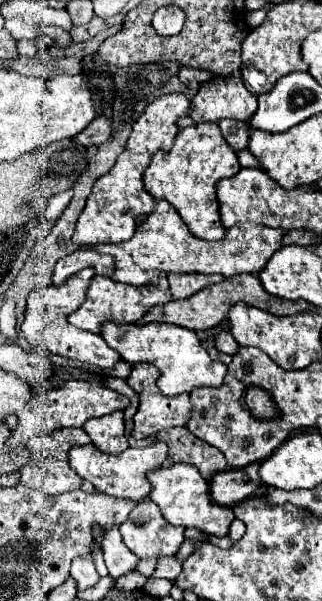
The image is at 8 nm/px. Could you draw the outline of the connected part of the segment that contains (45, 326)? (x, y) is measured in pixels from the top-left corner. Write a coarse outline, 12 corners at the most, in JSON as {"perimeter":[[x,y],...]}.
{"perimeter":[[94,271],[28,295],[20,329],[32,349],[112,369],[102,335],[68,315],[84,303]]}

